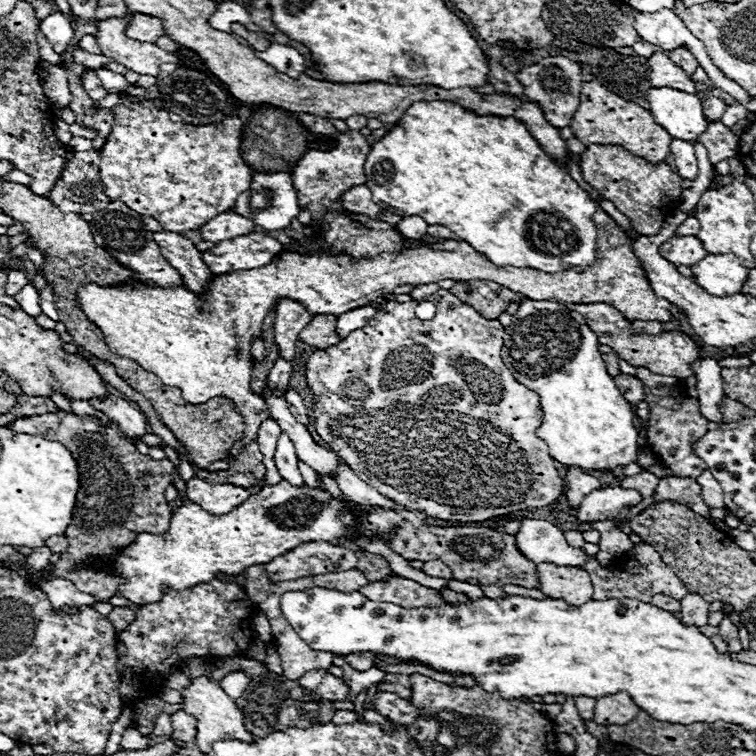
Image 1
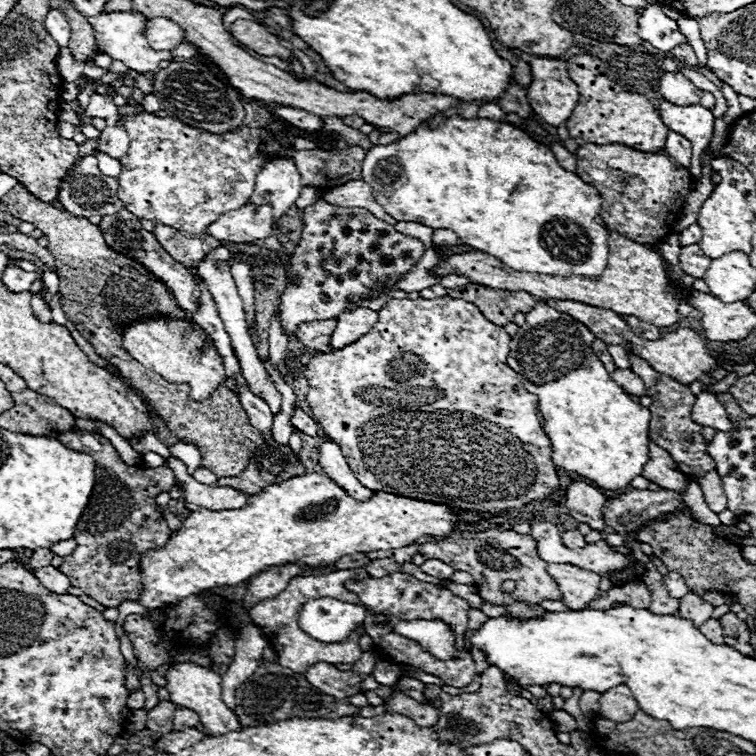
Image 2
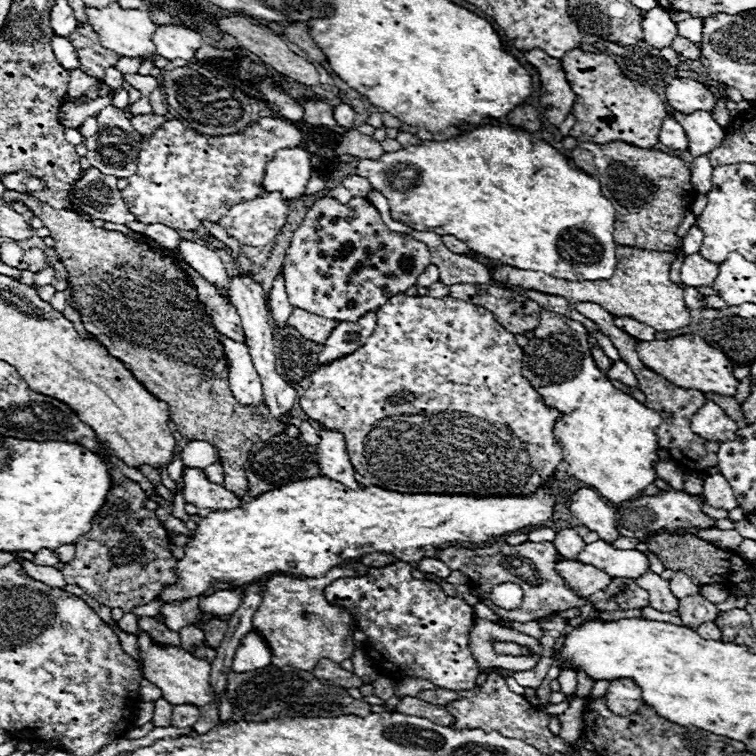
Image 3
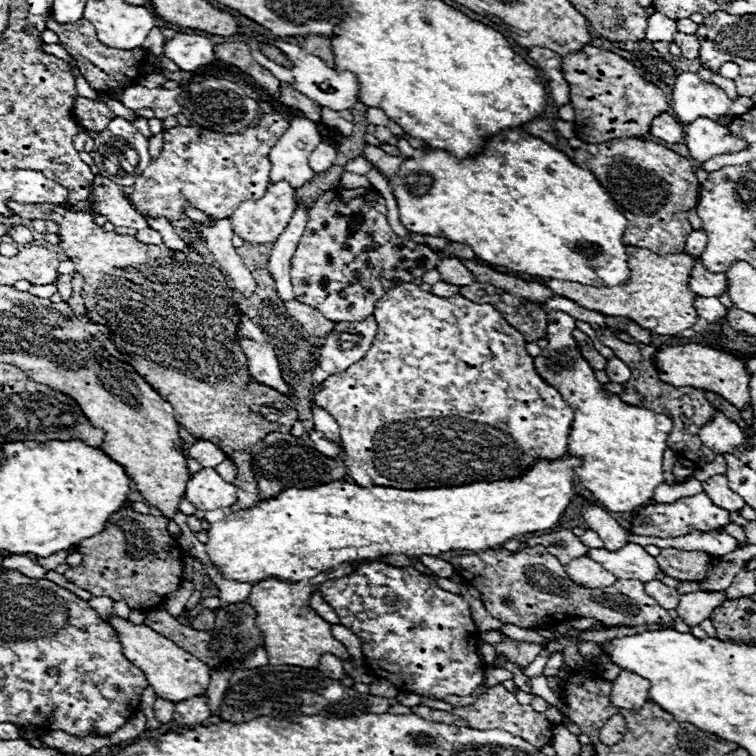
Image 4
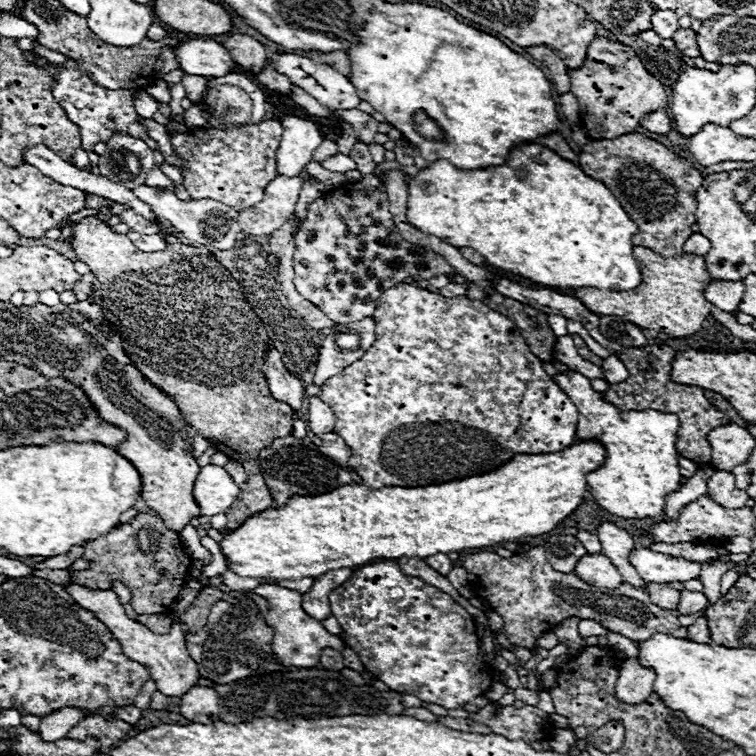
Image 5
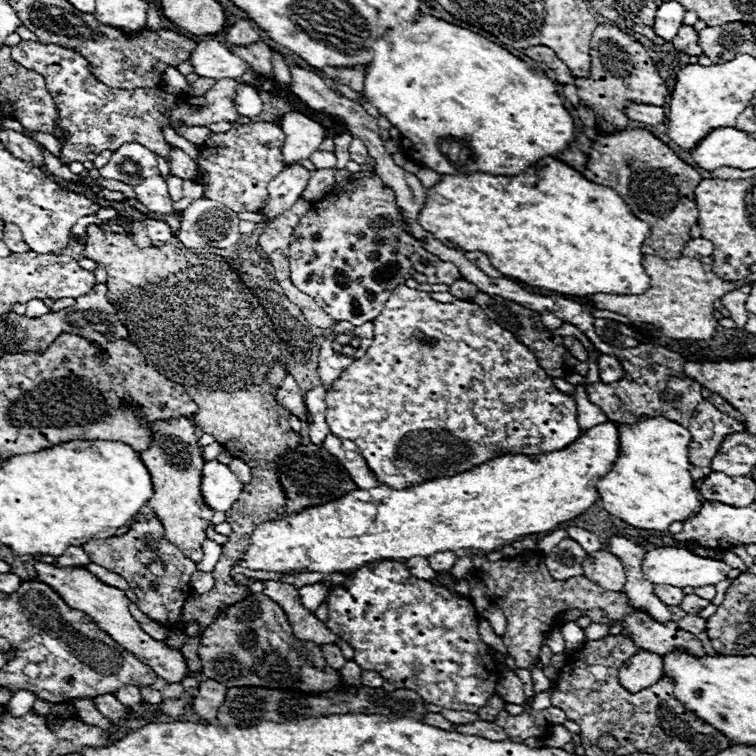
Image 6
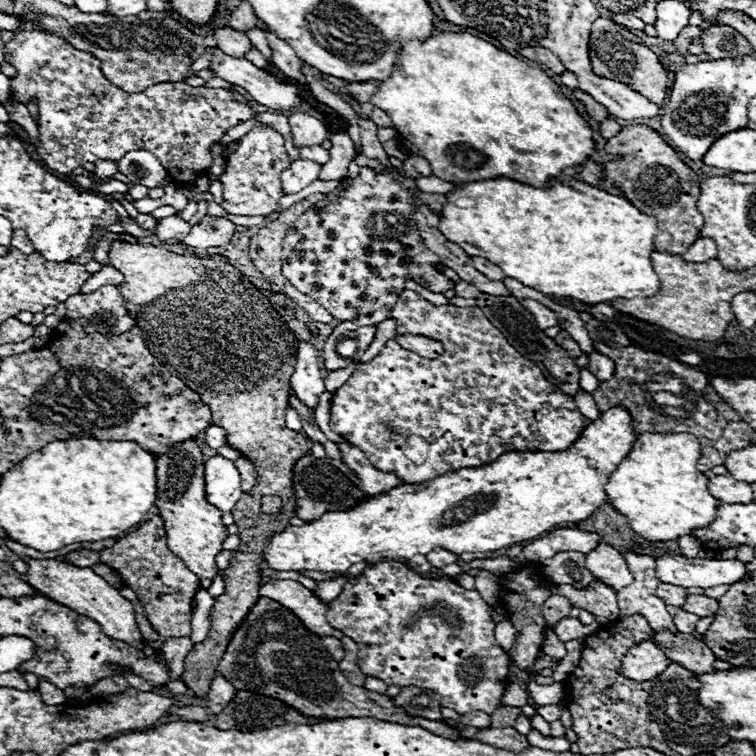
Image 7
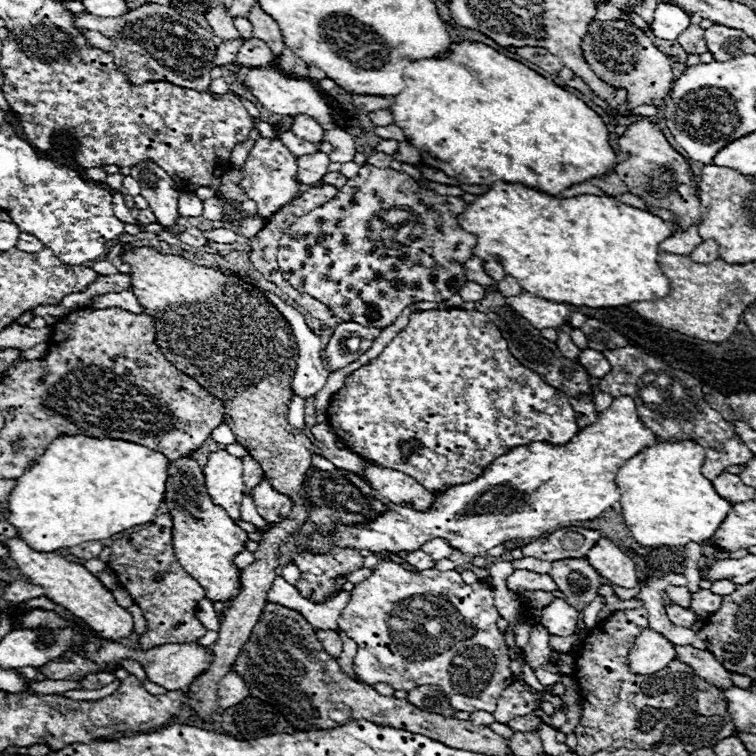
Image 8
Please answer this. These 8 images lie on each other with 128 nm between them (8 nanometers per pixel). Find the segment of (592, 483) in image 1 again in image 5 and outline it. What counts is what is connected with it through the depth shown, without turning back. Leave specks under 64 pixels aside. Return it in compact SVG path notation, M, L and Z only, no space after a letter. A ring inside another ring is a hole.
M602 522L598 526L598 538L602 542L602 554L606 554L606 558L610 558L610 562L618 568L618 572L622 574L622 578L628 584L646 586L646 582L628 564L628 556L636 548L634 538L624 528L618 528L612 522Z

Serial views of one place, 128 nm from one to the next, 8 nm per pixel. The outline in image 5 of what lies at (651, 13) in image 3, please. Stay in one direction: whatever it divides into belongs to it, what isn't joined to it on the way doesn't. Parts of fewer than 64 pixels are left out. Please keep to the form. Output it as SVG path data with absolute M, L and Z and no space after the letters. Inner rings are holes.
M658 10L658 12L654 12L650 24L652 24L652 30L660 38L672 38L672 34L680 28L678 26L678 18L670 10Z

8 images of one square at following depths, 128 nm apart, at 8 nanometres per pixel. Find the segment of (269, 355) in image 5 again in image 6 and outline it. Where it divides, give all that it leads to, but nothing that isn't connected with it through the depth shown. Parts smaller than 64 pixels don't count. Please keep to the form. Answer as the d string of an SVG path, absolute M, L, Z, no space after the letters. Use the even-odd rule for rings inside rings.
M286 374L282 386L276 392L276 400L278 400L278 404L286 406L286 410L290 414L294 414L296 418L308 422L308 412L306 412L306 406L304 406L304 398L302 398L302 392L300 392L294 376Z

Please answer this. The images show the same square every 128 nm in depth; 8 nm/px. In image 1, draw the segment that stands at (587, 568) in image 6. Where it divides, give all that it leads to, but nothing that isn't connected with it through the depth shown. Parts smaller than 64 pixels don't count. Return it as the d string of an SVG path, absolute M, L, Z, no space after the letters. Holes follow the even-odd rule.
M550 562L538 564L540 590L546 596L562 598L568 604L584 604L592 598L592 582L588 572L576 566L556 566Z

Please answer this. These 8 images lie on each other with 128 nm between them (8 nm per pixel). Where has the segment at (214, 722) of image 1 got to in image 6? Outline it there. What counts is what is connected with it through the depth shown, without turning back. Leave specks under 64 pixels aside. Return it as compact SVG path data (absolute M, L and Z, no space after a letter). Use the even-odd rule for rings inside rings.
M36 562L34 568L38 572L40 582L54 588L62 596L62 600L66 600L66 604L70 604L70 608L90 614L92 620L98 624L98 628L102 628L104 632L110 632L110 636L122 648L126 648L128 652L138 656L138 660L146 662L158 678L164 678L168 684L180 684L190 674L180 648L170 648L170 646L166 646L164 640L154 640L140 628L140 624L132 618L132 614L128 610L130 600L126 598L126 594L122 590L106 586L104 582L94 578L90 572L80 570L80 568L56 568L56 566L44 564L44 562Z

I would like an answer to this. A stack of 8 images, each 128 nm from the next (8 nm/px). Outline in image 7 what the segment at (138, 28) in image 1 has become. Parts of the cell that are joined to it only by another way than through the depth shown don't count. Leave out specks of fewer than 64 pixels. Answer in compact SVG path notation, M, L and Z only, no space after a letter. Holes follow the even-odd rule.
M216 48L212 54L210 70L216 78L222 78L234 86L242 86L258 104L264 104L272 110L288 110L302 102L298 86L282 84L278 78L256 68L246 58L232 58L220 48Z

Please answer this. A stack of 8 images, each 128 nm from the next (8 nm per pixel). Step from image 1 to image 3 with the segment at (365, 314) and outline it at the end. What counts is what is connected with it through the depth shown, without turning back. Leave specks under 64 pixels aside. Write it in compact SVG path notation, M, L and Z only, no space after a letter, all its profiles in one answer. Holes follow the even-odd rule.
M366 312L366 316L362 316L356 322L338 322L334 332L324 342L324 348L318 354L318 362L326 364L358 350L374 332L374 328L376 328L376 312Z

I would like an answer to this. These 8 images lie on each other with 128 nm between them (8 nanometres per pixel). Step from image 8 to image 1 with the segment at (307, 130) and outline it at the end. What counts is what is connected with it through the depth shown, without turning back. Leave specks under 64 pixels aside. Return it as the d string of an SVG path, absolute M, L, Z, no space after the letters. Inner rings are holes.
M288 172L254 174L252 184L250 184L250 192L242 192L242 196L238 196L238 200L234 204L234 212L238 212L240 216L246 216L246 218L252 218L254 224L264 230L286 228L300 214L296 190L292 186L292 176Z

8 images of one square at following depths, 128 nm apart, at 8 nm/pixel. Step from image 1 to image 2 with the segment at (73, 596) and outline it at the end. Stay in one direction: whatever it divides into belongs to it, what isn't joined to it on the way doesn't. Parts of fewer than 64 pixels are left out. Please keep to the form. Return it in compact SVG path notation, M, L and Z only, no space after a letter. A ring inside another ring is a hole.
M44 566L44 568L36 568L32 570L32 574L42 582L42 586L46 586L50 592L56 594L66 594L70 588L70 580L68 576L64 576L58 568L54 566Z

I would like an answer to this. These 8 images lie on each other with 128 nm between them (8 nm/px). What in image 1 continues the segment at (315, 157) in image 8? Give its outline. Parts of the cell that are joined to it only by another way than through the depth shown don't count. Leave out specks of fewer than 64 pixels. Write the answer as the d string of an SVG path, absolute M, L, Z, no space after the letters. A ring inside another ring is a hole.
M230 210L230 212L224 212L222 216L214 216L214 220L208 220L200 228L200 234L202 234L202 240L216 244L216 242L230 240L230 238L236 238L242 234L250 234L254 230L256 230L256 226L252 220Z

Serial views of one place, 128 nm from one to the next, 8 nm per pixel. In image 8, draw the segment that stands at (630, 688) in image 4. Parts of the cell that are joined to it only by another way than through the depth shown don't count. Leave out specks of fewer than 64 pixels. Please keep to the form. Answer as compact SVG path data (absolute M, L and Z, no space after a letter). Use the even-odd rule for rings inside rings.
M646 628L630 648L628 664L634 674L654 674L674 658L674 646L662 634Z

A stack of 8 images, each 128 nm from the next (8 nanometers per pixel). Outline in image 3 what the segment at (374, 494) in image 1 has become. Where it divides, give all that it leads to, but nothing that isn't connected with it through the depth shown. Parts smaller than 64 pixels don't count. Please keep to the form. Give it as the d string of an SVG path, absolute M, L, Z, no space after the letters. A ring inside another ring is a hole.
M324 428L320 432L320 438L322 438L320 444L316 444L316 460L320 472L332 480L338 480L344 486L360 488L360 484L354 480L354 468L346 454L344 436L340 432Z

